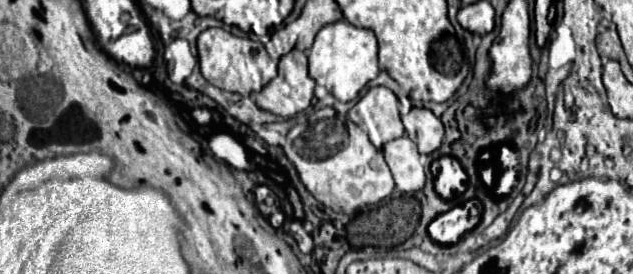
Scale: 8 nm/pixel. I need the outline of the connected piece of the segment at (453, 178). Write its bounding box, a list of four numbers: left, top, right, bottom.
[430,155,468,200]

